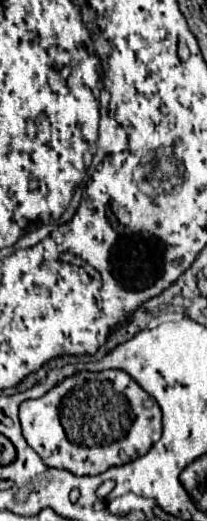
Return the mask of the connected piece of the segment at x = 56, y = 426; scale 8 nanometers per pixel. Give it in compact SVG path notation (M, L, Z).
M103 370L103 372L79 372L65 378L59 386L49 390L37 400L25 400L19 408L19 420L27 444L41 456L47 466L65 468L77 476L101 474L111 466L127 464L151 450L161 438L161 408L153 396L149 396L127 372Z

